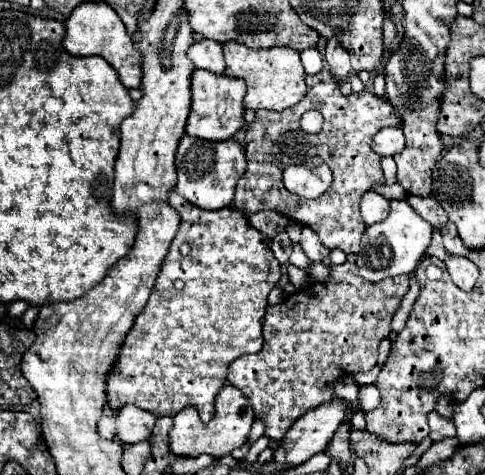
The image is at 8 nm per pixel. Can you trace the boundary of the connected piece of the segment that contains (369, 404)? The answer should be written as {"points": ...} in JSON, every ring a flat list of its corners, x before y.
{"points":[[374,385,360,387,358,399,360,399,360,403,358,403,358,407,352,407,352,413,356,413,356,411,366,413,366,411,370,411,370,409,380,405,380,395,378,395,378,389]]}

